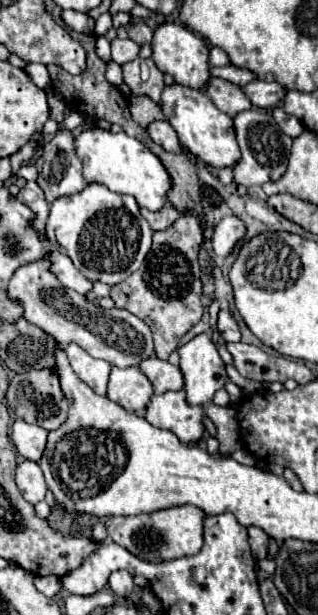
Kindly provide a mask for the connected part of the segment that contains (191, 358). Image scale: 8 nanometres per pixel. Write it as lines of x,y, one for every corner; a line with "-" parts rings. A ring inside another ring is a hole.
207,333
193,337
179,349
181,371
185,377
185,391
189,405
211,403
215,391
227,383
225,365
219,357
217,345

